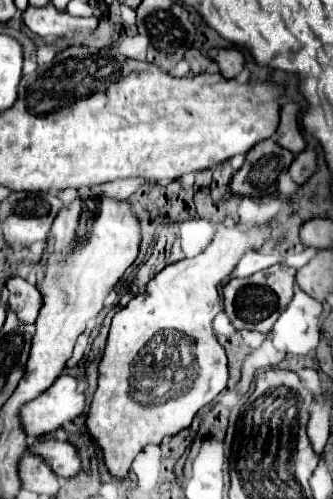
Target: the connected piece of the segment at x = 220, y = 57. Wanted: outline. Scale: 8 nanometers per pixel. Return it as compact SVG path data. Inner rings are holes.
M216 49L212 57L226 79L236 77L244 69L244 53L240 49Z

